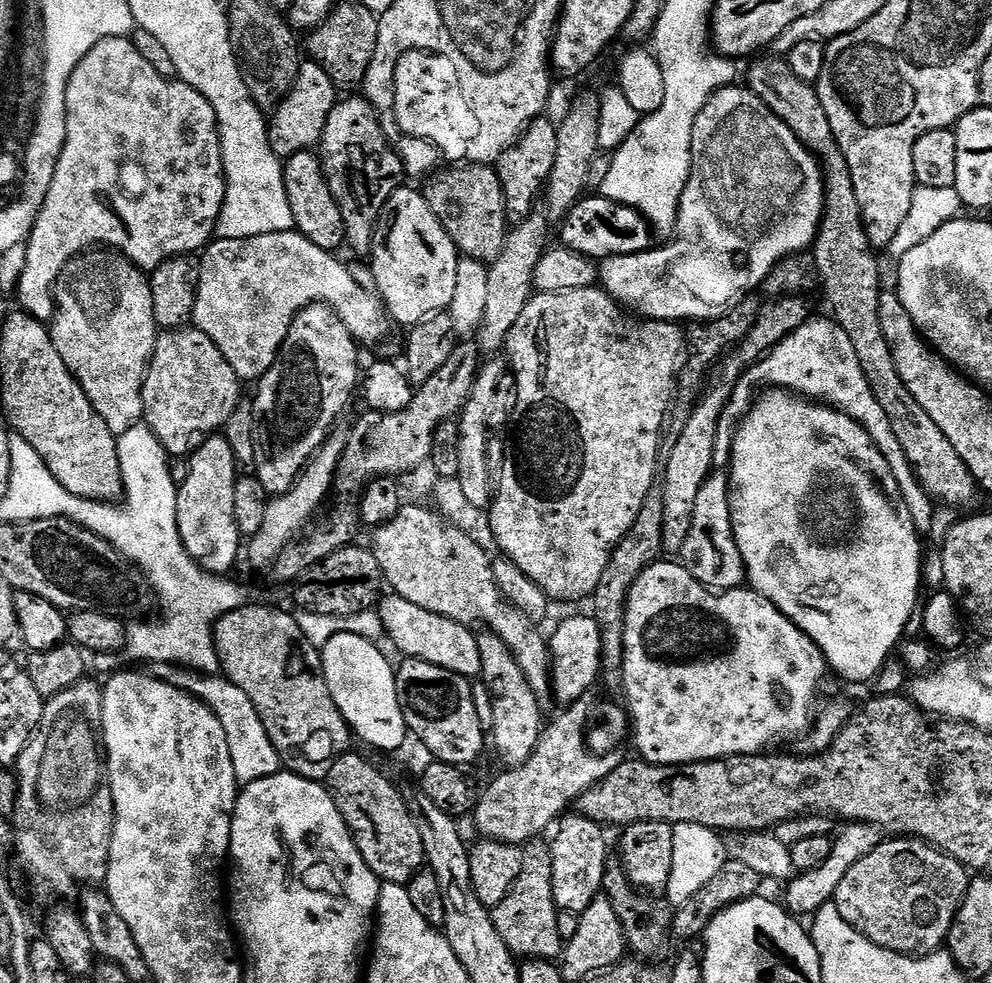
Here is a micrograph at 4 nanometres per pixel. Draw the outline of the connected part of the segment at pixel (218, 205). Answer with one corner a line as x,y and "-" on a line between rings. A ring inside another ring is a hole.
113,47
103,59
92,60
87,66
77,68
68,84
68,121
66,122
66,134
64,150
60,156
56,168
55,183
49,190
47,200
41,208
36,222
32,227
24,253
27,258
26,269
18,285
21,294
20,300
23,311
34,314
41,322
48,322
54,316
54,289
59,283
60,274
68,262
84,253
86,250
101,244
104,248
117,248
121,257
127,258
136,268
145,273
163,269
164,265
175,261
177,258
192,258
195,252
200,252
212,240
212,235
218,232
220,212
223,210
223,202
226,198
227,182
224,180
222,150
220,149
219,131
216,127
214,110
206,98
202,98
194,89
187,86
175,88
170,81
160,76
159,72
138,52
132,48

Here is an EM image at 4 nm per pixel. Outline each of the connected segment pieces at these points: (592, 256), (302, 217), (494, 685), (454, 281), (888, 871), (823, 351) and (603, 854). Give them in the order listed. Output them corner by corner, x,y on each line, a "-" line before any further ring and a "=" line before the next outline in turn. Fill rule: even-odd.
603,198
590,200
574,208
563,221
565,224
560,240
567,251
593,262
611,262
623,260
626,256
643,256
653,247
653,229
639,212
622,208
=
297,154
283,165
286,194
289,198
290,210
293,212
293,222
295,231
300,231
299,235
305,240
309,240
316,248
329,254
339,253
340,247
346,244
346,225
338,202
332,196
332,191
328,185
328,180
324,176
324,165
319,159
316,160
312,154
=
485,634
479,637
480,676
486,687
492,691
496,701
492,704
492,732
490,728
490,744
496,747
500,760
509,769
517,768
527,762
534,754
542,733
540,724
540,704
538,696
532,691
523,672
512,657
507,646
500,637
=
423,195
412,196
409,200
402,201
397,206
396,213
388,221
386,220
383,221
382,231
370,244
372,280
380,291
379,299
387,315
389,317
392,315
404,327
404,330
411,330
417,324
435,321
439,312
447,313
451,309
454,302
454,288
458,286
458,266
462,257
456,250
456,244
446,234
446,230
430,210
=
888,838
877,843
870,854
866,854
854,866
850,866
842,886
838,886
834,897
836,912
846,923
855,928
878,947
901,958
919,958
937,951
947,941
948,932
956,920
956,912
970,883
969,869
942,852
911,838
=
809,319
794,334
773,348
750,370
750,378
764,382
805,399
821,402
829,407
843,408
855,421
869,418
871,405
864,404
861,392
868,391
869,382
862,374
860,363
850,344
850,338
839,325
829,319
=
565,817
559,821
560,829
550,840
552,854
552,898
561,913
585,912
601,895
606,877
604,863
608,860
608,844
604,841
605,829
584,817

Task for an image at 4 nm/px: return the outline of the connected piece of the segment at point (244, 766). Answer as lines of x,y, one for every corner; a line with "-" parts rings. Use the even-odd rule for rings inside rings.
153,664
148,672
153,679
166,683
169,687
178,687
189,695
203,698
204,703
222,724
227,738
227,749
230,750
231,766
239,785
247,786
279,771
279,756
265,734
264,723
254,710
253,704
237,687
218,676
203,678
195,673
183,672
173,664

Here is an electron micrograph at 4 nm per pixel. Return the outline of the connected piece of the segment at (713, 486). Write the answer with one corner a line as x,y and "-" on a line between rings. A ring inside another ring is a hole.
710,475
702,490
698,490
698,502
694,502
694,522
690,522
690,535
686,537
686,546
678,556
687,572
706,589
734,592
745,583
742,554
738,550
732,530
727,475

